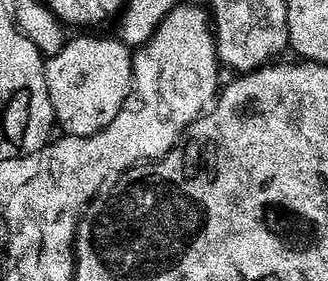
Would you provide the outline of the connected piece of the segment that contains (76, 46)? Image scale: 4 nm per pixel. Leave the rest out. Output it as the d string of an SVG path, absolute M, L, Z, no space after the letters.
M77 37L74 41L66 40L63 48L46 60L47 91L62 134L93 137L115 123L119 111L123 111L127 99L133 94L134 56L134 50L119 39Z

